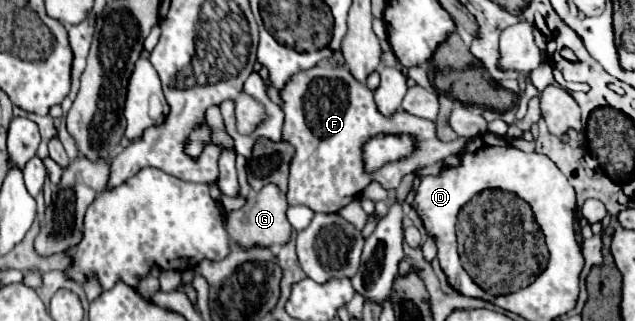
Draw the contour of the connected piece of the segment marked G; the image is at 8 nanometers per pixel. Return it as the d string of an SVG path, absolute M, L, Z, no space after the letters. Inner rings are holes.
M265 185L261 191L251 193L247 203L233 213L227 213L225 217L225 229L235 245L241 245L241 249L251 249L253 245L261 247L275 247L275 245L285 245L291 237L291 223L285 217L287 211L287 199L285 195L277 189L277 185Z

